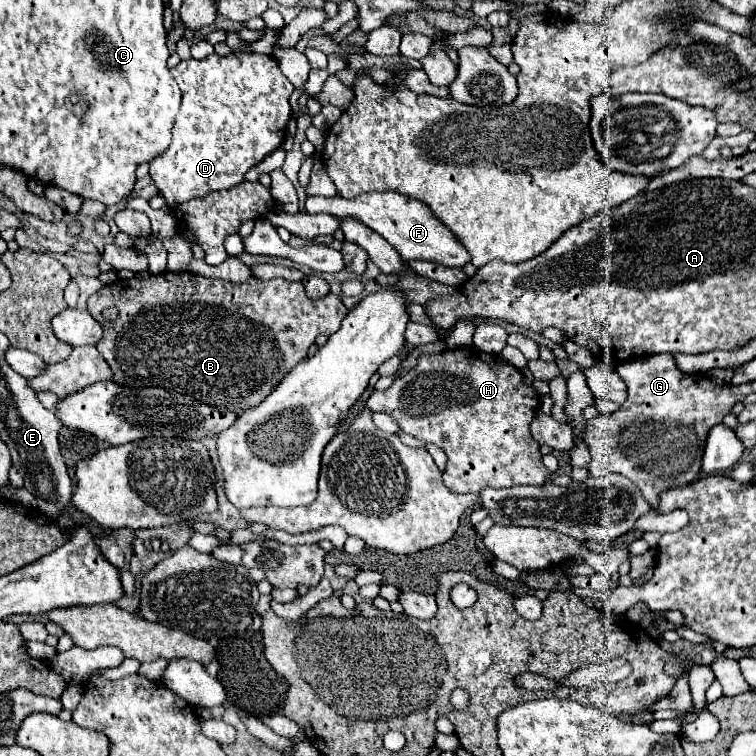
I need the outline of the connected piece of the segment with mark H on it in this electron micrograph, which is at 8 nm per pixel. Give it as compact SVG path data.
M477 347L449 349L443 353L423 353L417 365L405 375L397 377L389 389L375 391L367 407L377 413L391 415L401 431L441 447L447 455L447 469L443 481L453 493L479 493L487 487L501 489L513 485L541 485L551 479L551 471L543 465L539 445L531 439L529 425L535 411L539 411L539 393L533 385L523 381L523 373L507 363L501 355L487 355Z

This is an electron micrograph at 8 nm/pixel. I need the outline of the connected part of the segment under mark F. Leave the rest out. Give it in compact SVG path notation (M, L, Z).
M373 191L373 193L363 193L357 195L353 199L345 199L341 195L335 197L315 197L309 195L305 199L305 211L309 215L317 215L317 213L329 213L333 217L347 219L353 217L359 223L367 225L369 229L373 229L375 233L379 233L383 239L387 239L405 261L411 259L425 259L425 261L435 261L439 265L445 267L463 267L465 263L469 263L469 255L465 251L465 247L455 239L455 235L451 235L451 231L447 231L427 209L425 203L419 203L417 199L399 195L395 191Z

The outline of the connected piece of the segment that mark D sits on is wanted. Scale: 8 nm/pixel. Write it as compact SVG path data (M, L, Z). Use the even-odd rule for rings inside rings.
M235 51L227 57L213 53L203 61L187 59L173 67L171 73L182 91L181 109L175 117L171 147L151 161L151 179L157 191L165 197L167 207L177 209L183 201L241 183L243 175L253 165L281 147L287 135L287 121L291 117L289 97L293 93L293 85L279 71L279 65L273 57L241 51Z

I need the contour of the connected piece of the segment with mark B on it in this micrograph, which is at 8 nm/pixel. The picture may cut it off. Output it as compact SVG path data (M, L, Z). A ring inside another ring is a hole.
M165 271L159 275L151 275L151 277L133 277L129 281L119 279L113 285L105 285L97 293L93 293L87 299L87 309L93 315L93 319L97 319L103 325L103 339L97 343L97 349L103 355L103 359L109 363L109 367L113 369L113 373L115 373L113 381L123 383L123 385L137 385L137 387L179 387L179 391L183 391L185 395L191 395L203 403L221 403L221 407L235 407L241 411L247 411L249 407L255 407L257 403L261 403L271 393L275 383L279 383L279 379L283 379L283 375L287 375L287 371L291 371L291 367L295 367L295 363L299 363L307 357L307 349L315 343L315 337L321 333L331 335L335 329L341 327L341 321L347 315L347 307L341 303L341 299L337 295L329 293L323 299L309 299L305 295L301 281L285 281L285 279L261 281L261 279L253 277L247 283L235 285L235 283L227 283L223 279L207 279L207 277L189 273L189 271L181 271L181 273ZM109 305L119 309L119 317L115 323L107 323L101 315L103 309Z

